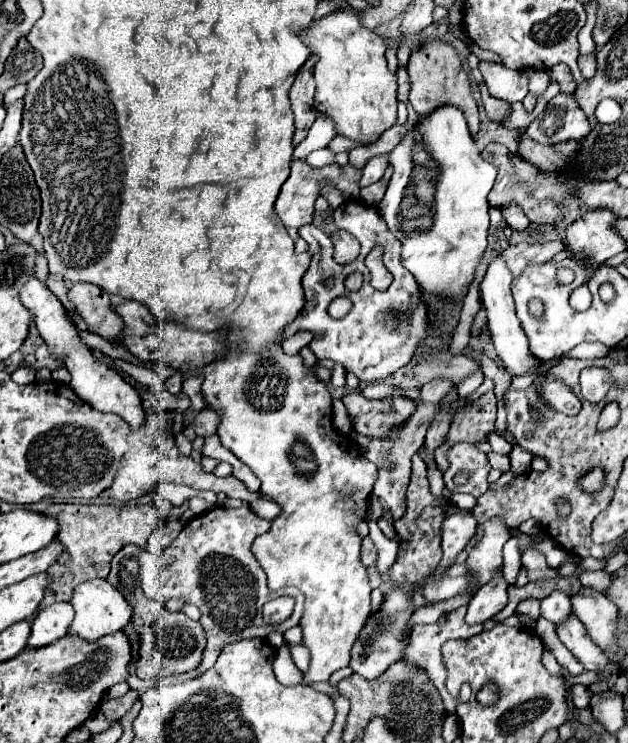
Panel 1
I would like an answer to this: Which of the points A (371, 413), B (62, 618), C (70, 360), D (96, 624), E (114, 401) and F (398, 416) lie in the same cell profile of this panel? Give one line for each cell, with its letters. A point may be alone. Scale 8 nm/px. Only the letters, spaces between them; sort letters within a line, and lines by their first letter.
A F
B
C E
D

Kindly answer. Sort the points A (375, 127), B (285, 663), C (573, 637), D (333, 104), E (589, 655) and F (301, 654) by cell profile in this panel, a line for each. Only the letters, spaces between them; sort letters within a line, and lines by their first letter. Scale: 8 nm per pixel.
A D
B
C E
F

